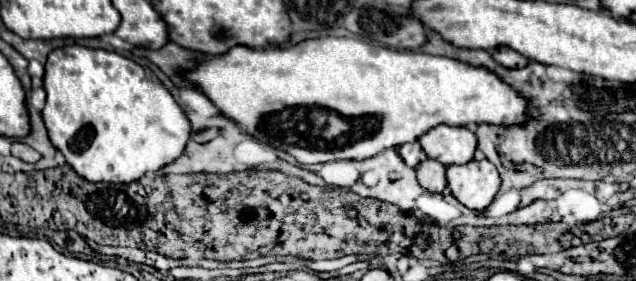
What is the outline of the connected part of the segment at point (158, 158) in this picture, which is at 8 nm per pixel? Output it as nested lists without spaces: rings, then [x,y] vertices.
[[[67,45],[53,49],[45,63],[43,87],[47,93],[41,111],[49,139],[57,151],[63,153],[67,165],[89,183],[131,183],[147,171],[157,171],[175,161],[191,133],[191,123],[173,95],[161,81],[135,61],[103,49],[89,49],[83,45]]]

